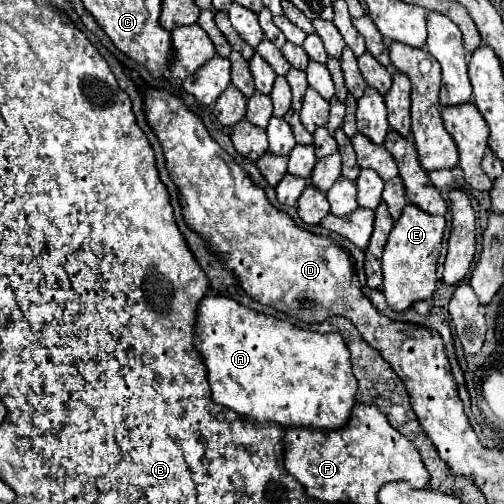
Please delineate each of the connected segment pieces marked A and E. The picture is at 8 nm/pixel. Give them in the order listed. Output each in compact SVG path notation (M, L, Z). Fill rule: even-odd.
M205 295L197 307L195 349L207 367L211 399L255 421L273 421L283 427L339 429L349 421L355 405L357 379L351 373L349 349L337 333L313 333L287 321L257 313L223 295Z
M407 205L399 221L389 233L381 267L383 267L383 285L381 291L387 297L387 305L393 311L409 309L413 303L421 299L429 299L435 293L437 285L437 261L441 255L441 239L445 229L445 217L423 213L415 205Z

